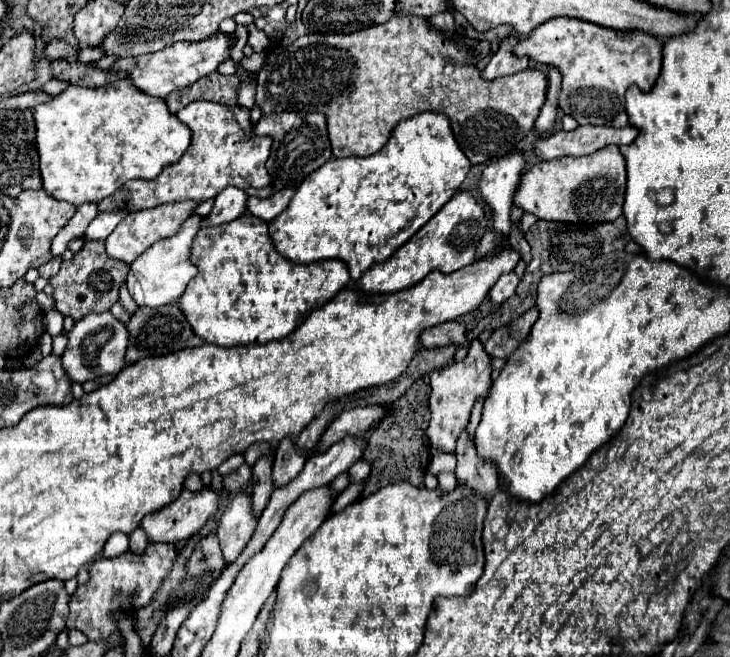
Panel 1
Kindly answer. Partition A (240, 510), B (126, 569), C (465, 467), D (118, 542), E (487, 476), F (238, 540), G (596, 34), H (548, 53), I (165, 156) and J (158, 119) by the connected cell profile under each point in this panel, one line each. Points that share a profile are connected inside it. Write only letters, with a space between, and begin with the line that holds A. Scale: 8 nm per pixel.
A F
B
C E
D
G H
I J

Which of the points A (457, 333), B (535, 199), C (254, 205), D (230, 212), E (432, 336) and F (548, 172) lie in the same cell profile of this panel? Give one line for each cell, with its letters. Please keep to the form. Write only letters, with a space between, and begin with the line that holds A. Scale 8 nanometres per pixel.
A E
B F
C
D

